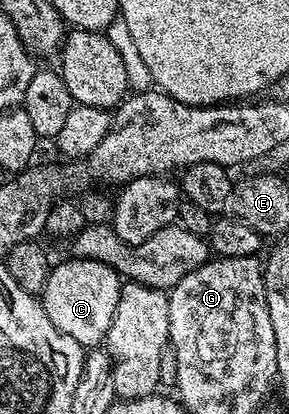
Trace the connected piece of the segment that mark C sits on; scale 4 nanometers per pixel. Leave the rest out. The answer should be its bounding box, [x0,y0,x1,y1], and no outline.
[38,257,122,349]

